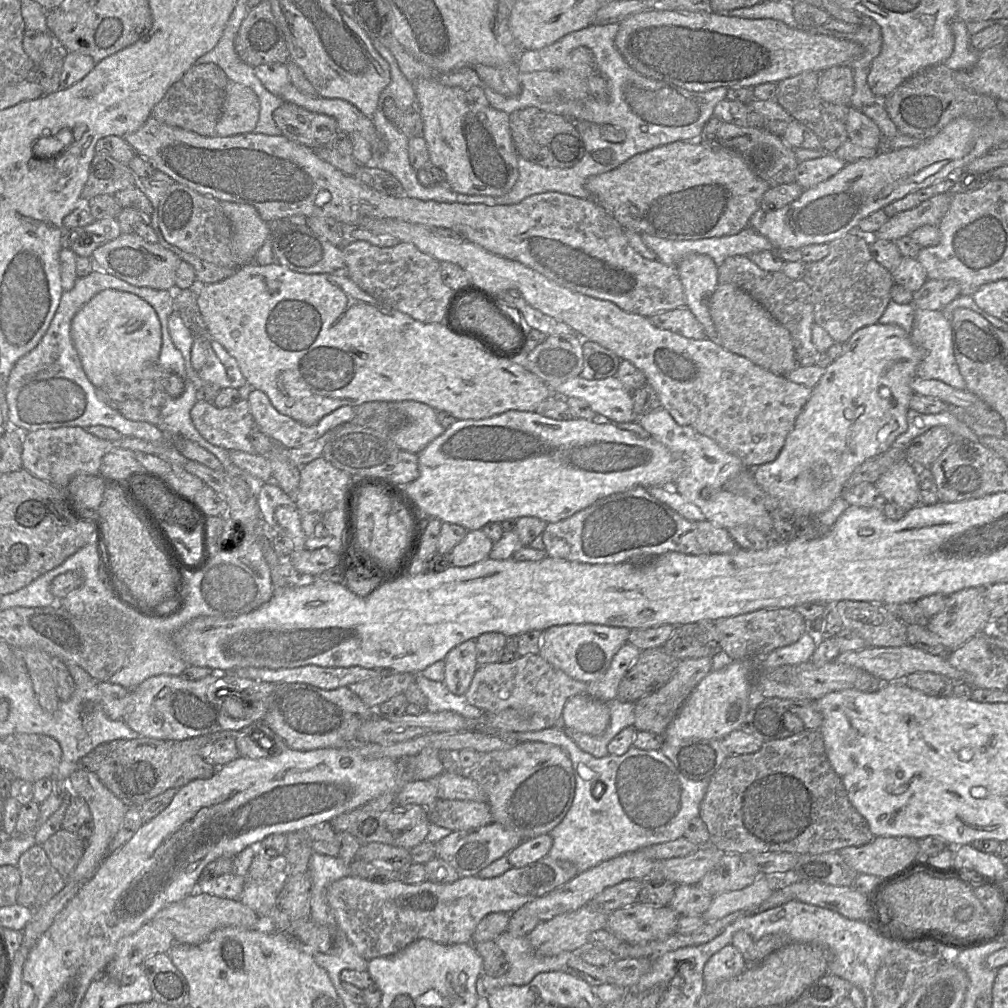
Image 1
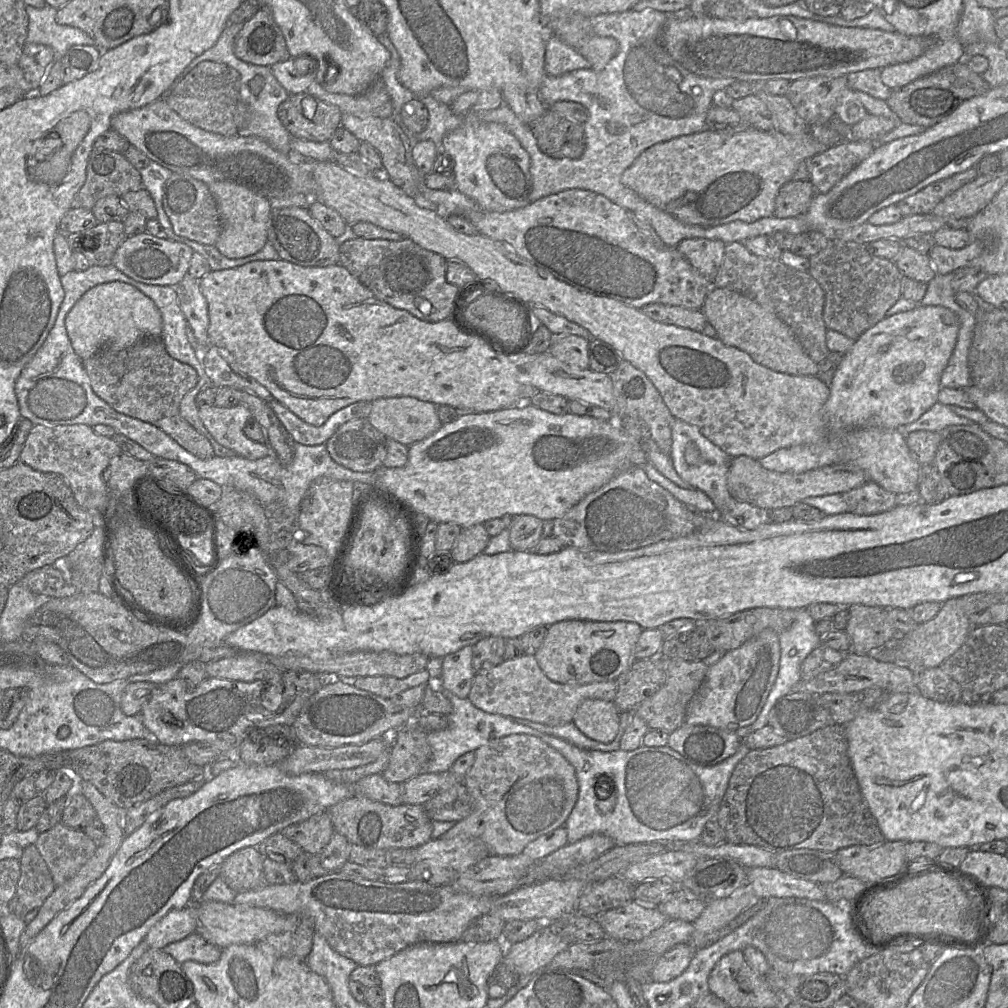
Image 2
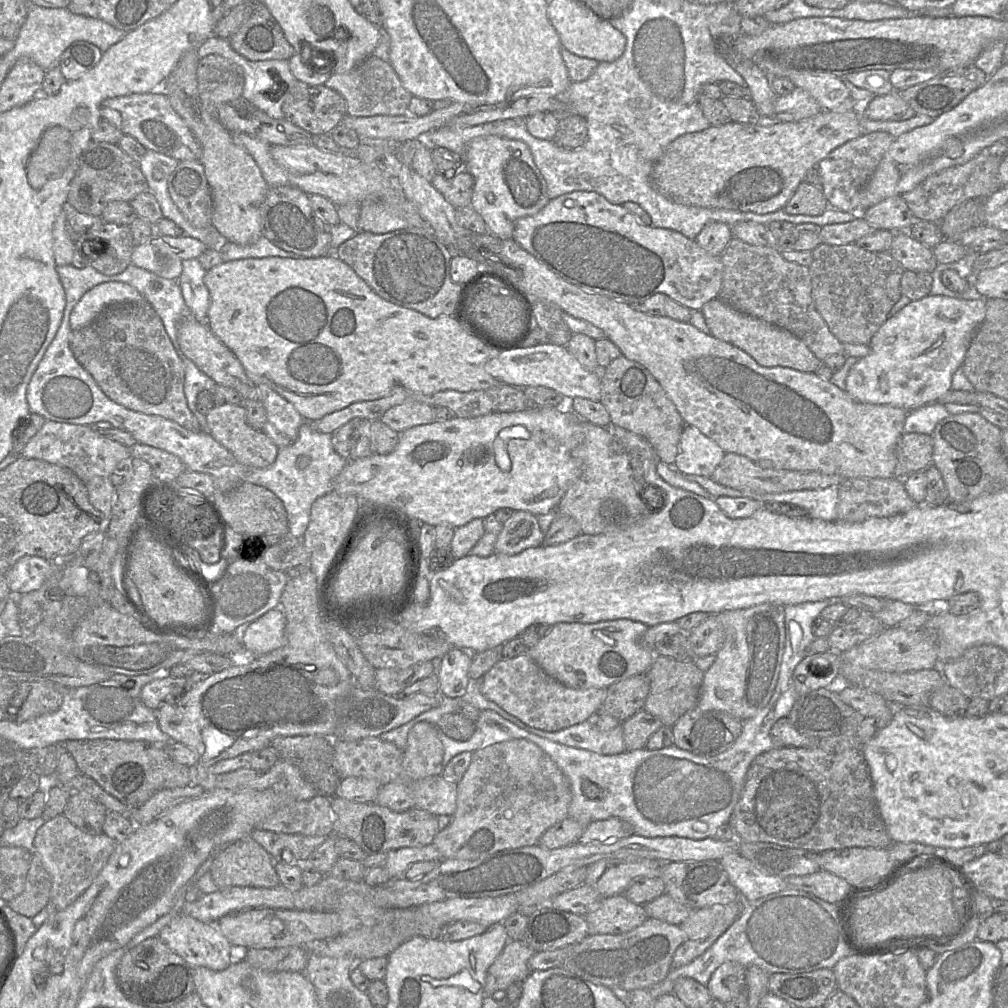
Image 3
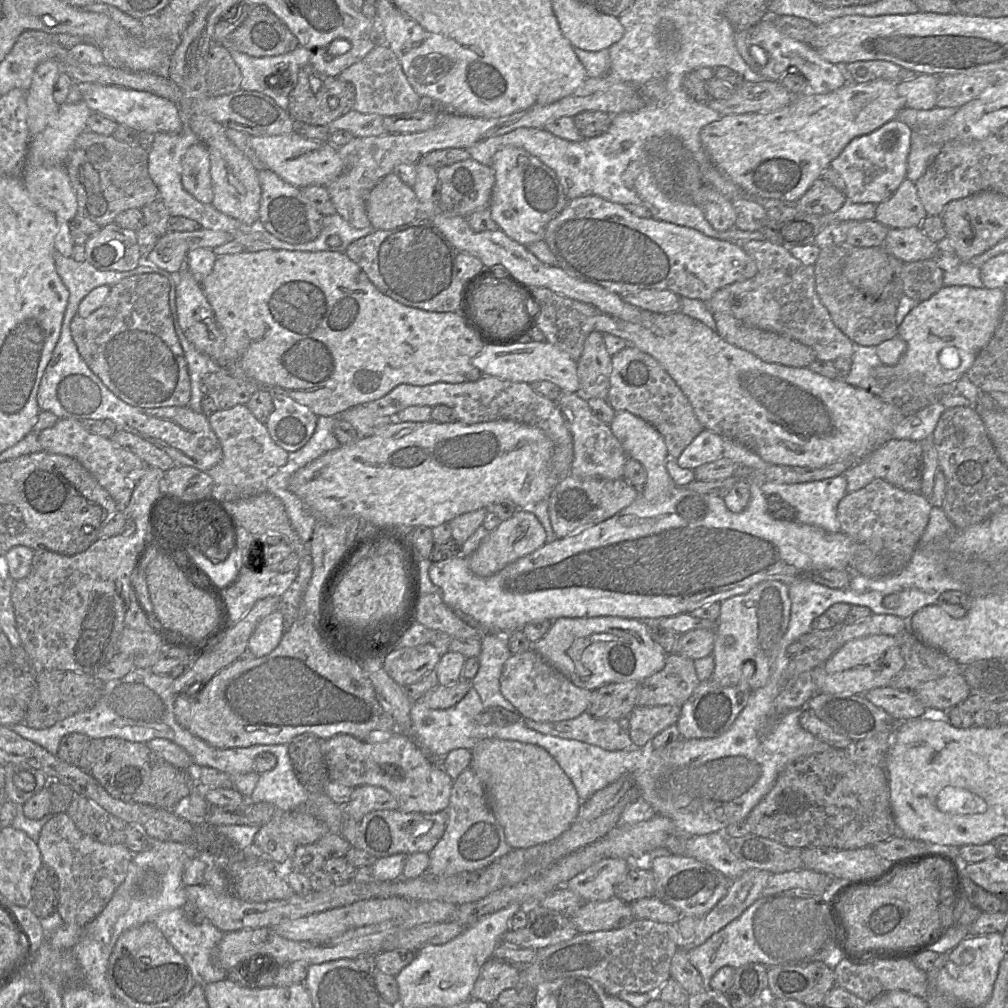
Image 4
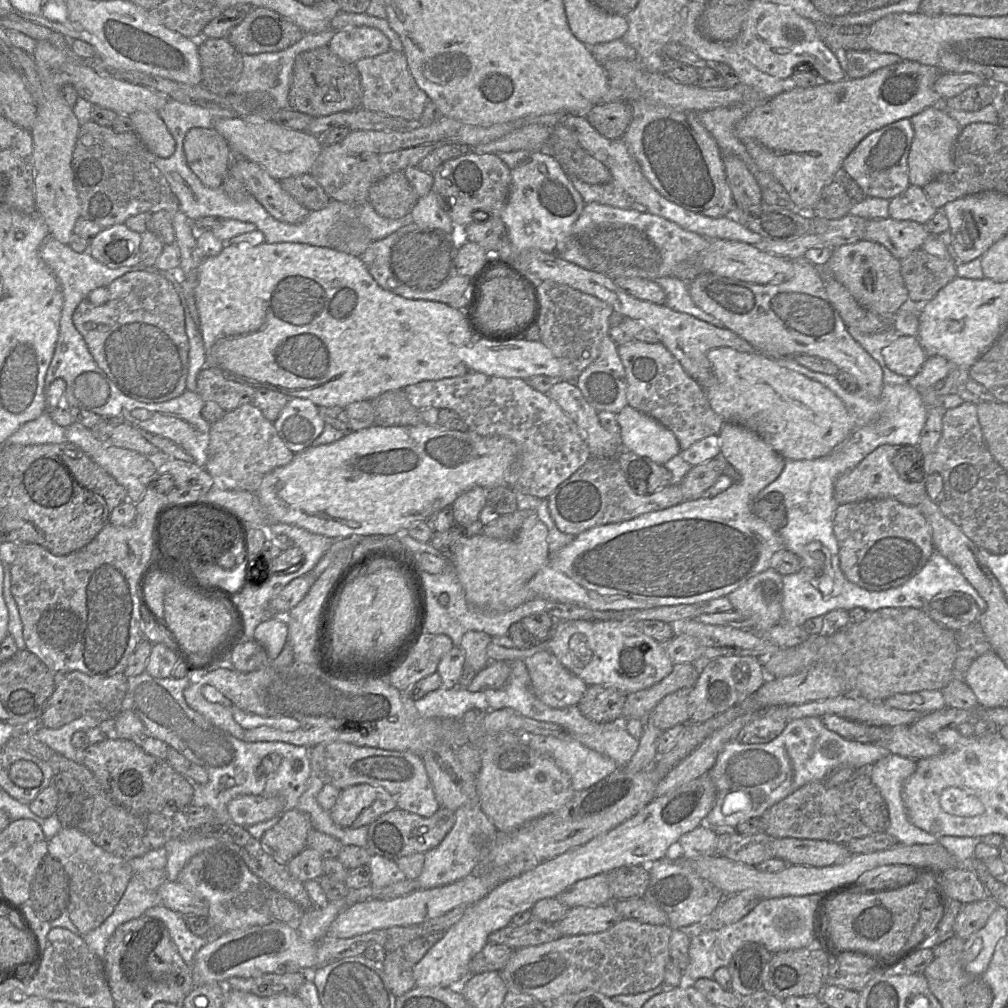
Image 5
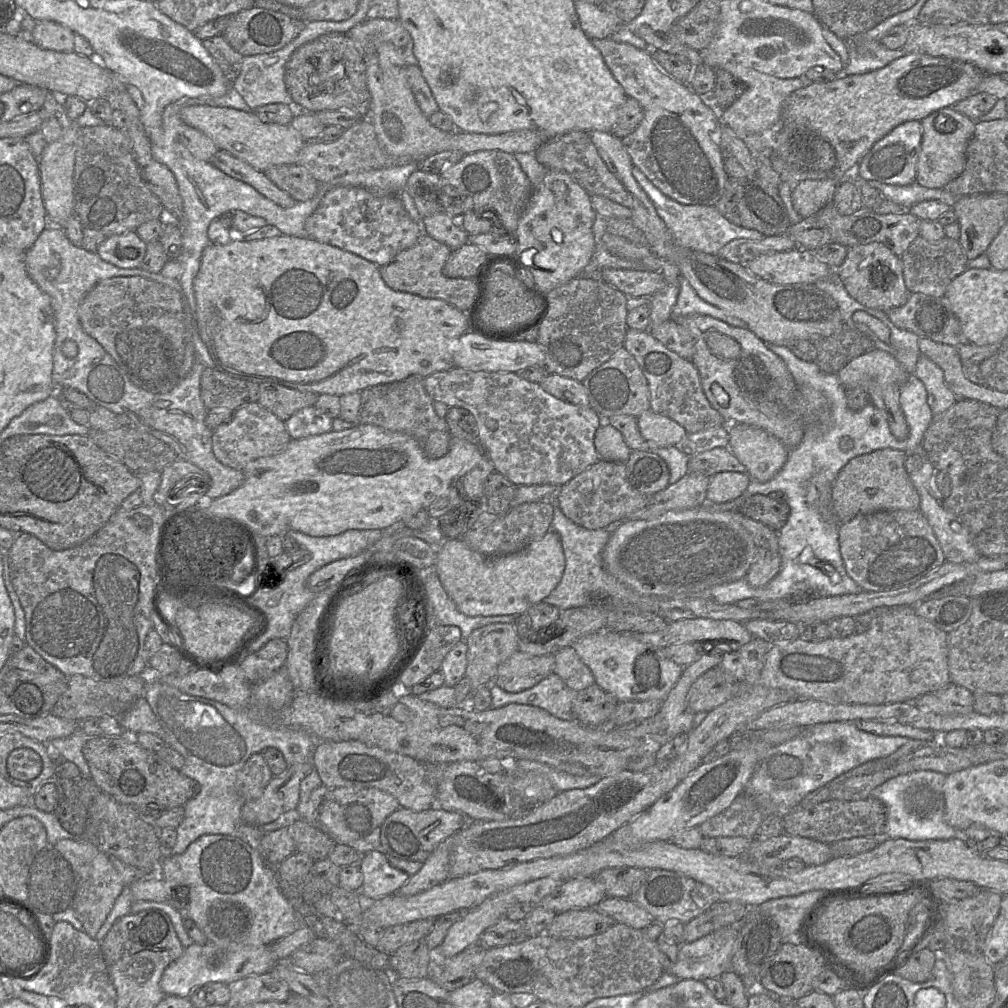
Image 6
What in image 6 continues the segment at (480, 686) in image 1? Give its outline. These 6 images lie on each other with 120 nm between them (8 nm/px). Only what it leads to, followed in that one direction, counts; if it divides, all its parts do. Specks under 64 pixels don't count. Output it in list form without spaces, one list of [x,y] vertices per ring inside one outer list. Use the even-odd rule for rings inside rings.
[[[572,646],[562,648],[553,655],[553,673],[561,677],[569,688],[580,691],[595,683],[591,670],[582,662]]]

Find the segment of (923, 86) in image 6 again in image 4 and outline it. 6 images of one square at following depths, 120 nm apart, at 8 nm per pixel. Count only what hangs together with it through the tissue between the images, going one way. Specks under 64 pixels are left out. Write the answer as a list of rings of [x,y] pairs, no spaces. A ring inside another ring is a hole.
[[[876,79],[846,85],[826,94],[795,95],[792,103],[770,113],[723,116],[701,130],[701,142],[714,167],[737,185],[744,196],[794,204],[854,138],[870,134],[896,119],[899,111],[905,107],[904,99],[897,92],[898,83]]]

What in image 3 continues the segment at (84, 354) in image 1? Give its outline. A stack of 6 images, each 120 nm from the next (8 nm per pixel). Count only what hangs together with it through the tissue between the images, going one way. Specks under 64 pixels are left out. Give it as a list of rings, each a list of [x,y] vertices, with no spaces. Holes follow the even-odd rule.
[[[105,282],[87,291],[70,314],[70,329],[89,325],[109,305],[145,300],[141,293],[123,282]]]

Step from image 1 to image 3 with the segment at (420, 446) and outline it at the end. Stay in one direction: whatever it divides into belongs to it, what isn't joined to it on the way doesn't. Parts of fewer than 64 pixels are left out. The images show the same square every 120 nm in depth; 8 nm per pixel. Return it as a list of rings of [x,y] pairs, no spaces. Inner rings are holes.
[[[417,401],[393,406],[380,420],[396,432],[436,422],[433,407]]]

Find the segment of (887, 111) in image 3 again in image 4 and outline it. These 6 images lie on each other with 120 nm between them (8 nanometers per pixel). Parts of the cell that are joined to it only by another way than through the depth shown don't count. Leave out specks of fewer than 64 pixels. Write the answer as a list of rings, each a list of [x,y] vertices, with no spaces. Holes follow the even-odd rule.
[[[919,74],[910,81],[897,85],[897,92],[904,99],[905,107],[915,110],[930,110],[936,104],[938,76]]]

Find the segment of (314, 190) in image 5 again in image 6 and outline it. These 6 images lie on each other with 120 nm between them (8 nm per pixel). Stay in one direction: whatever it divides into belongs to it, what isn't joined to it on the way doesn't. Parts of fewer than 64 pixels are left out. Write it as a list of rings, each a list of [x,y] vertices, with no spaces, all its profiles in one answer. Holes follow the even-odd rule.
[[[298,164],[276,165],[263,171],[281,190],[297,201],[308,201],[316,194],[319,182]]]

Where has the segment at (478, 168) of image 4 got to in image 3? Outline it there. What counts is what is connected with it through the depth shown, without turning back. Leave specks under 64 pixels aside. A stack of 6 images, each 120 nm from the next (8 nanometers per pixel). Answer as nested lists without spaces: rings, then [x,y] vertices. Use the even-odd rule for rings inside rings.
[[[463,168],[449,174],[436,172],[431,183],[456,208],[471,206],[474,178]]]

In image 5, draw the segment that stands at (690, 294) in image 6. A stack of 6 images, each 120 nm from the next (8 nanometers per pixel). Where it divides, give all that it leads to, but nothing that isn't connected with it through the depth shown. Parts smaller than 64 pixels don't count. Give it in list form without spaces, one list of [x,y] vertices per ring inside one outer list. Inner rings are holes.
[[[663,277],[653,281],[663,288],[666,294],[665,305],[667,307],[677,312],[689,314],[715,327],[721,328],[724,326],[721,321],[706,313],[695,304],[686,281],[674,277]]]

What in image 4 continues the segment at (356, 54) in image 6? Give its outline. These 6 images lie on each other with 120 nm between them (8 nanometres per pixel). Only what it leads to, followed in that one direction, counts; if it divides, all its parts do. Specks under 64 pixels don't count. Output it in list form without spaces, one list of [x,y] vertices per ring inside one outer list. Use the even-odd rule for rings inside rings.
[[[309,63],[299,71],[297,83],[288,95],[287,112],[294,121],[327,126],[336,118],[353,110],[355,98],[356,90],[352,83],[337,76],[325,75]]]

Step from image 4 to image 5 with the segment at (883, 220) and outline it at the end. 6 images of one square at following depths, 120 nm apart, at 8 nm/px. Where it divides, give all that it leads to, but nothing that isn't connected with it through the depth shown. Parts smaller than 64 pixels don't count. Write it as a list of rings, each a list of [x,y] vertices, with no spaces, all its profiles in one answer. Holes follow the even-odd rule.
[[[913,185],[892,198],[889,204],[889,217],[920,224],[926,224],[937,211],[928,201],[923,188]]]

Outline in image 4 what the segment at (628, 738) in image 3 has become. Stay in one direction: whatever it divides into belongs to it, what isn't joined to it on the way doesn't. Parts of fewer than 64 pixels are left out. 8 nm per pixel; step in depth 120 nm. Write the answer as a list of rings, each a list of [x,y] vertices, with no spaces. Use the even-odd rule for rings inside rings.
[[[636,706],[629,714],[628,734],[634,747],[649,747],[651,740],[662,730],[676,724],[681,712],[681,706]]]

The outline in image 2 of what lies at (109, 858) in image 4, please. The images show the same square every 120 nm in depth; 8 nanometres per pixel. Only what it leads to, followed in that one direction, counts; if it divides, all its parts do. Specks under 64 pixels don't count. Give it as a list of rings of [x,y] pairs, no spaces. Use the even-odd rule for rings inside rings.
[[[57,823],[40,833],[35,842],[56,887],[74,877],[94,855],[98,845],[83,830]]]

